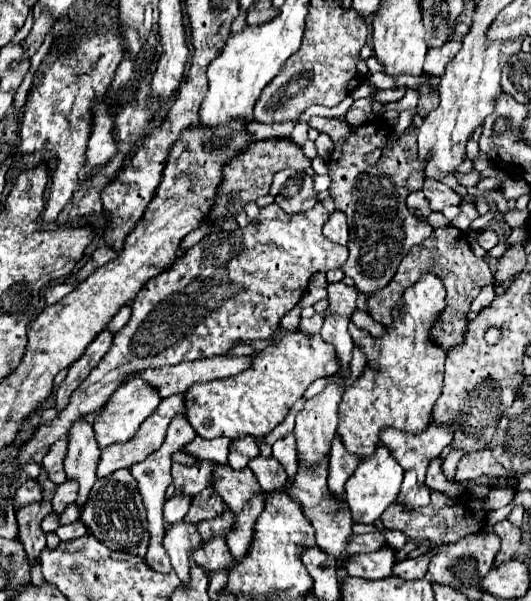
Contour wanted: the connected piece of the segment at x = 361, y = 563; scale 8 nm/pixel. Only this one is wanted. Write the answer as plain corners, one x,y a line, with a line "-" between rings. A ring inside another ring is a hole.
384,546
378,552
372,554
356,554
352,556
344,570
348,576
360,576
366,580
378,580
378,578
388,578
392,576
392,566
394,566
394,552

